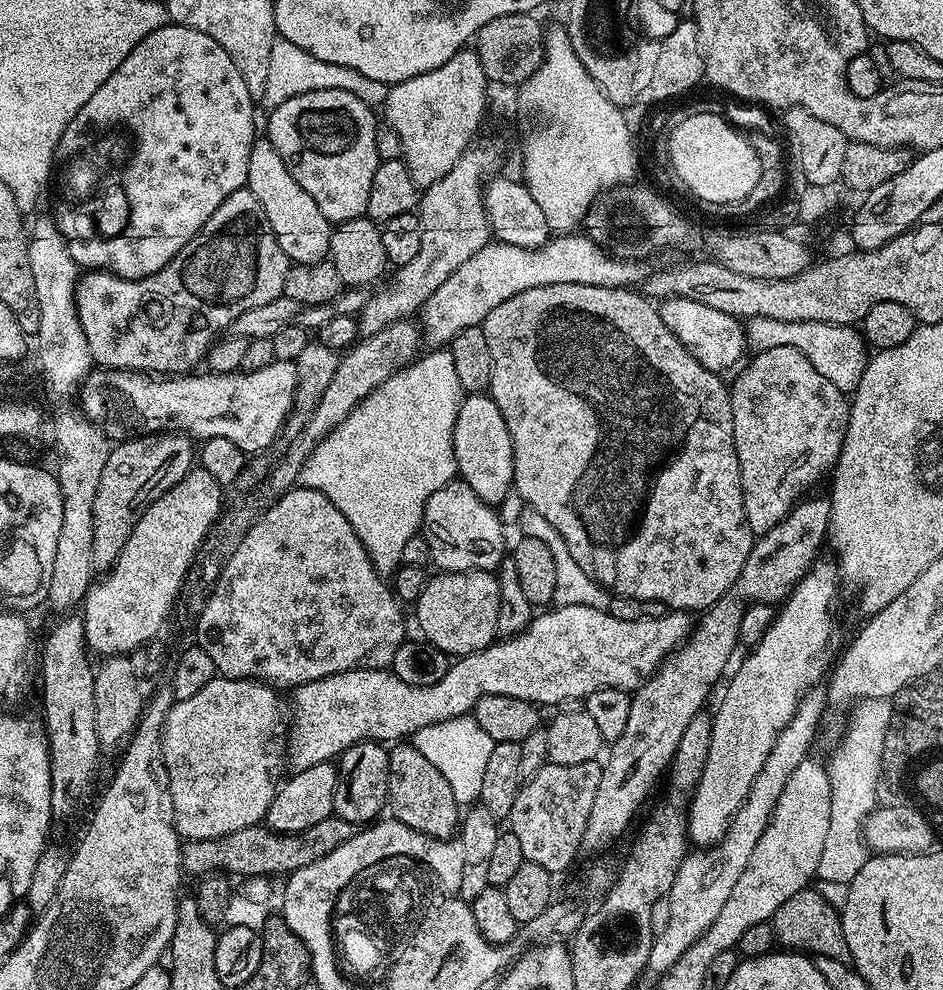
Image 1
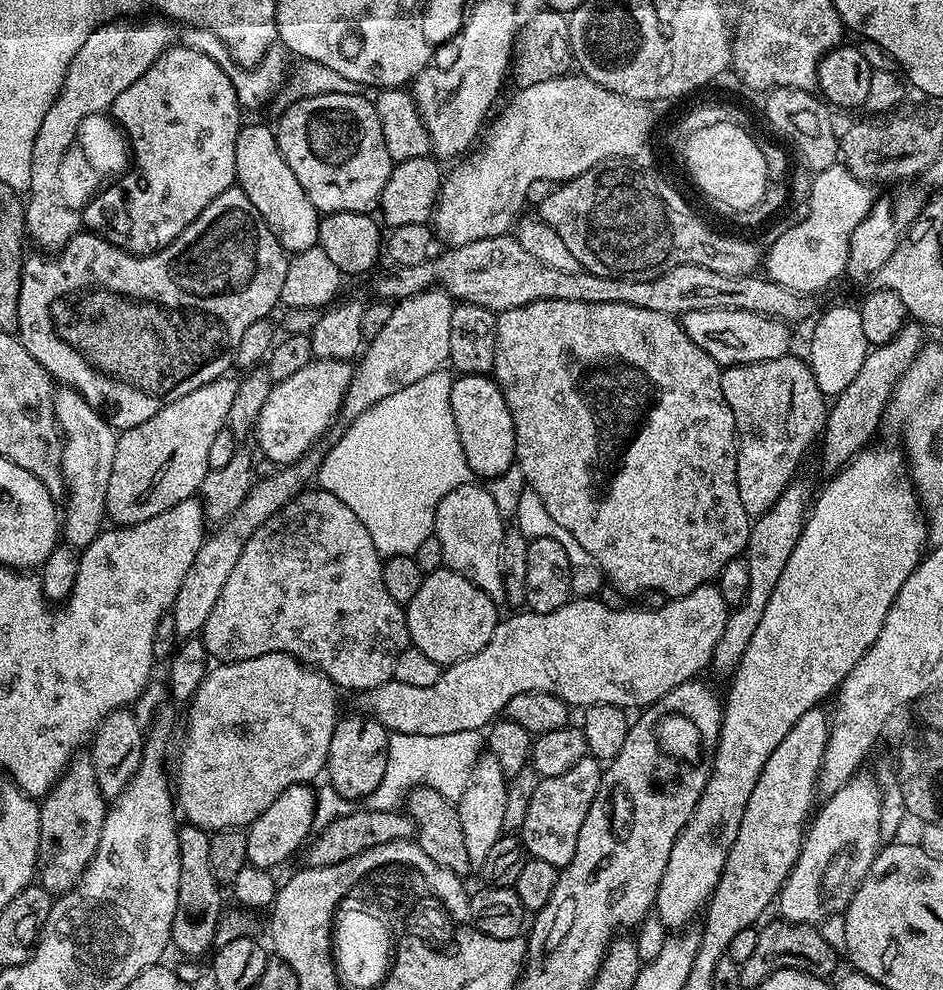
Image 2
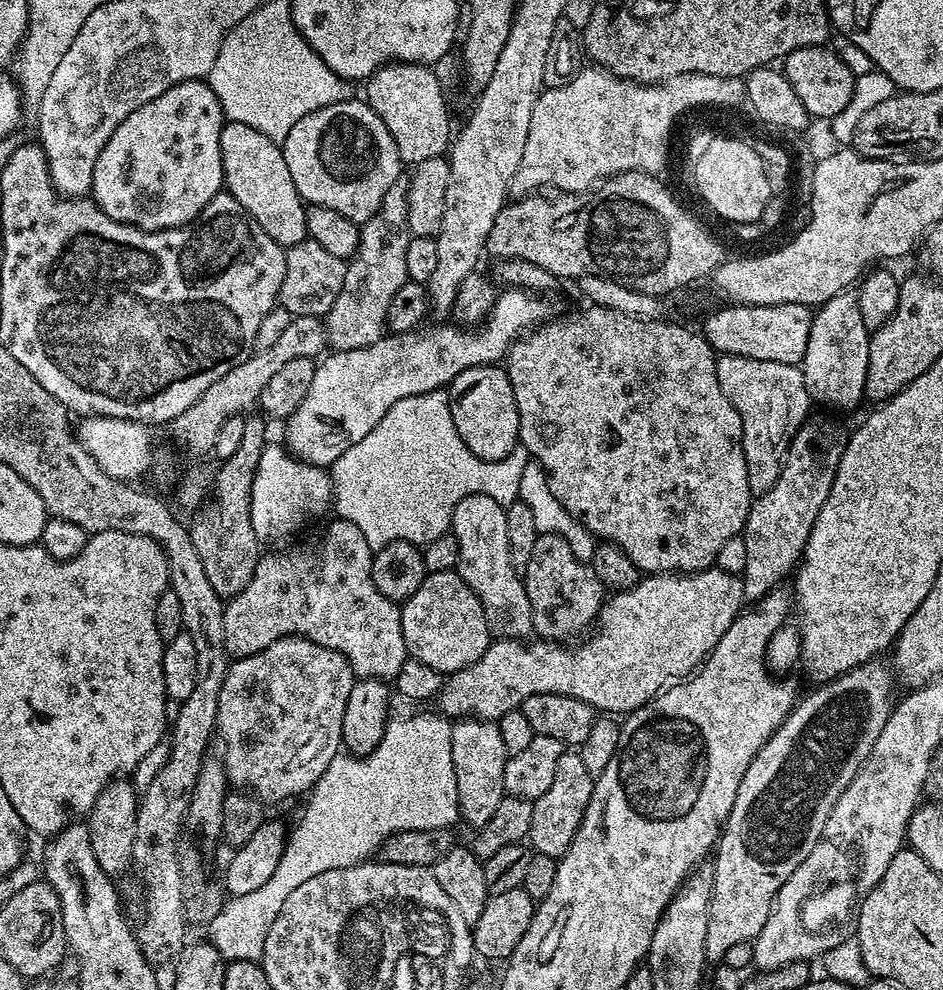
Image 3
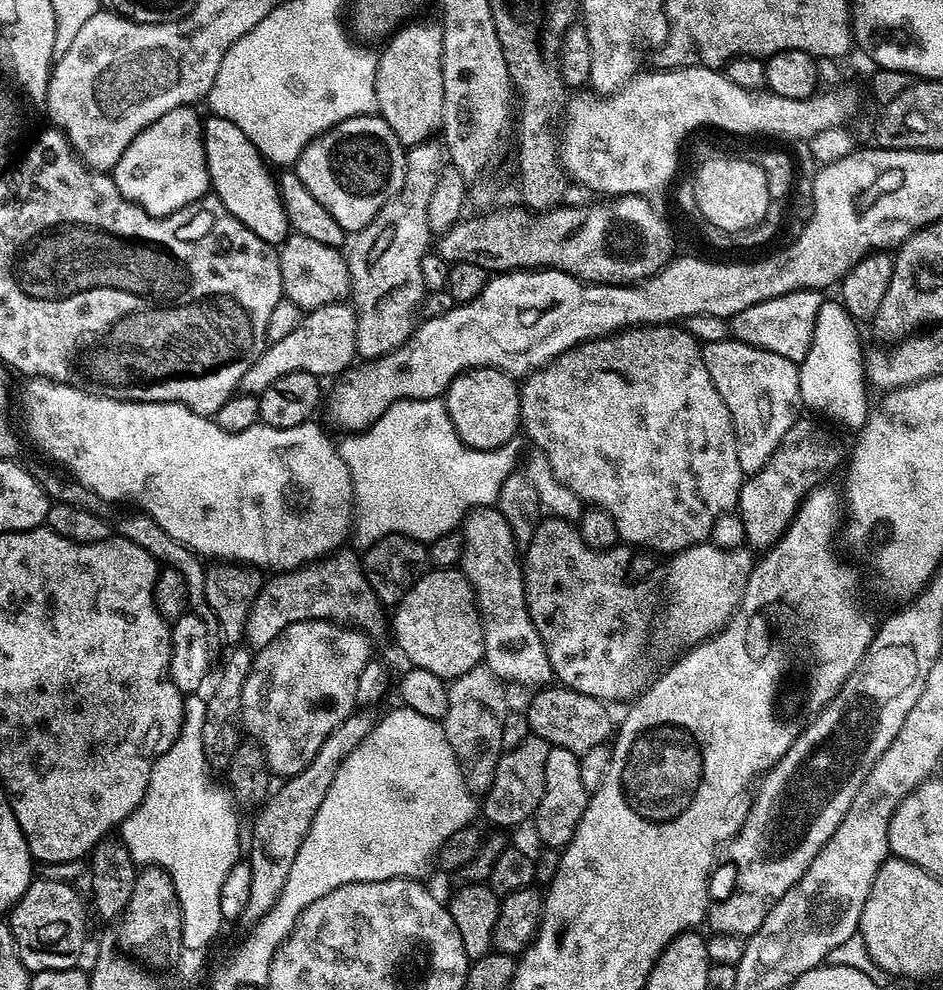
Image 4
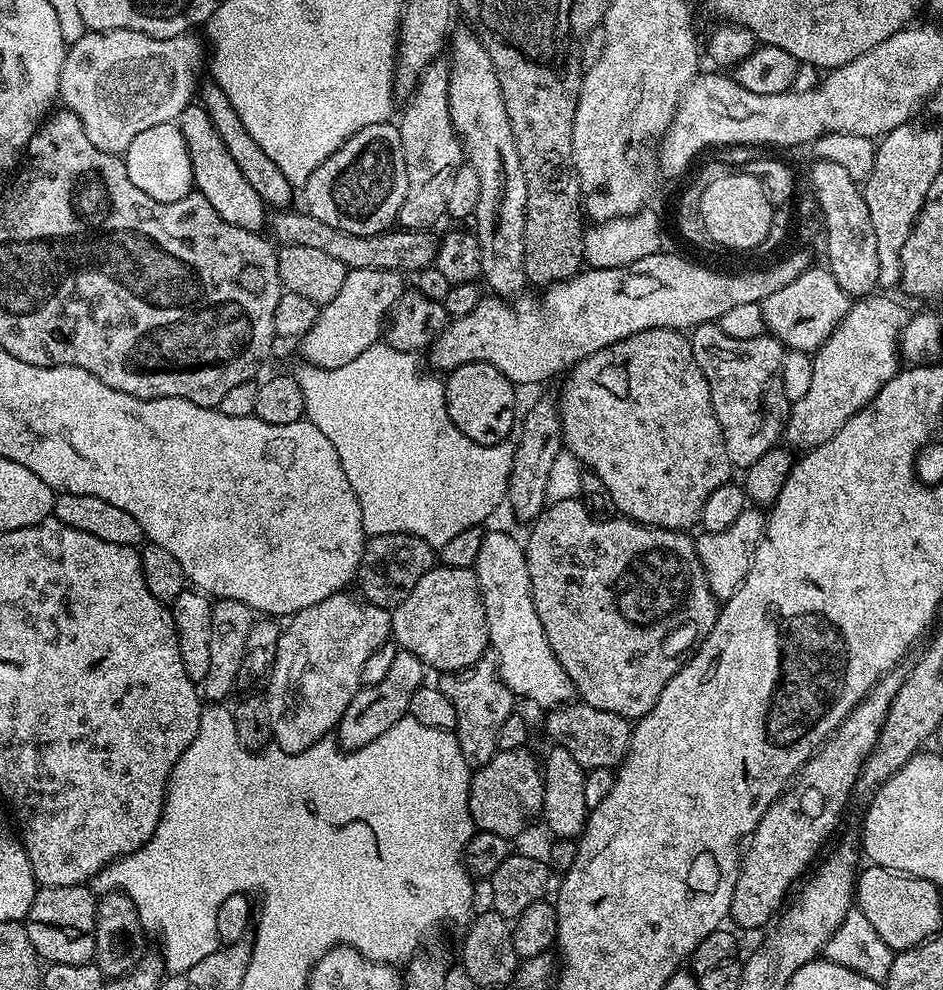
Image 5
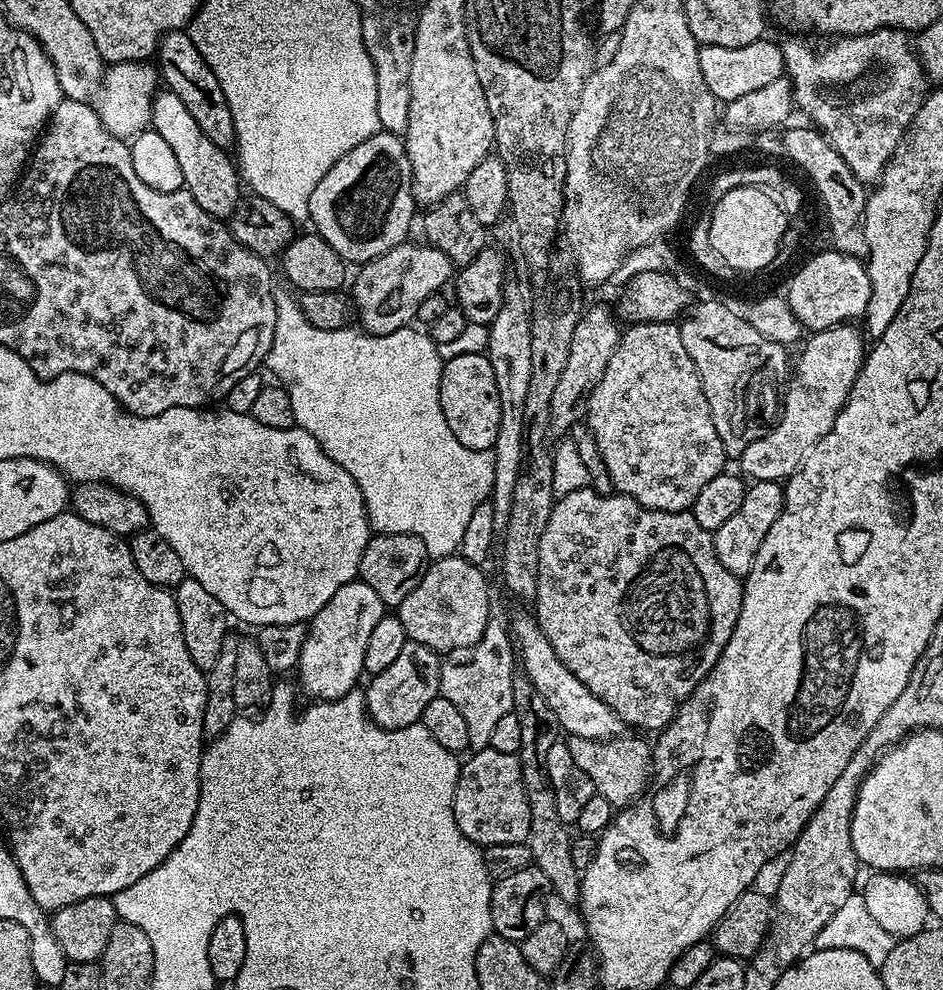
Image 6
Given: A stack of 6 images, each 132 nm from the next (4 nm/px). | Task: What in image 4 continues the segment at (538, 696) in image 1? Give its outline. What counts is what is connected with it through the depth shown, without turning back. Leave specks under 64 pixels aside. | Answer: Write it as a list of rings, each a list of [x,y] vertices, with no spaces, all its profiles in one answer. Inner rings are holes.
[[[705,542],[702,544],[695,544],[694,546],[690,546],[686,550],[675,553],[675,555],[671,557],[672,569],[669,570],[668,576],[666,572],[666,600],[668,596],[668,605],[666,605],[664,608],[664,628],[669,632],[668,638],[670,641],[682,646],[681,648],[689,648],[695,644],[700,644],[701,641],[707,640],[710,636],[716,635],[716,633],[719,632],[725,624],[727,624],[728,619],[730,619],[732,615],[735,614],[736,607],[740,605],[740,599],[746,590],[746,582],[748,581],[748,576],[752,572],[752,565],[754,563],[754,556],[751,555],[753,555],[753,553],[749,551],[747,547],[719,548],[718,546],[714,546],[711,542]]]

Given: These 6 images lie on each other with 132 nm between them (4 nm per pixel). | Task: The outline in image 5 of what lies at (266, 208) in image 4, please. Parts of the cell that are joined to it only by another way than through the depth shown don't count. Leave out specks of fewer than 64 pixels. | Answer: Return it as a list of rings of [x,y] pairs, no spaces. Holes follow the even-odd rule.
[[[193,102],[186,106],[186,110],[182,110],[178,123],[182,130],[182,138],[186,138],[195,191],[200,192],[202,198],[206,198],[206,202],[210,202],[210,206],[214,206],[214,210],[218,210],[220,217],[225,222],[230,222],[230,226],[260,232],[263,224],[264,227],[266,224],[266,206],[262,202],[262,198],[258,198],[257,192],[250,187],[250,182],[246,182],[246,177],[242,174],[242,170],[238,170],[234,158],[230,158],[230,154],[226,154],[226,146],[222,146],[222,138],[218,138],[218,130],[214,130],[214,122],[210,122],[210,114],[206,114],[206,110],[199,102]]]

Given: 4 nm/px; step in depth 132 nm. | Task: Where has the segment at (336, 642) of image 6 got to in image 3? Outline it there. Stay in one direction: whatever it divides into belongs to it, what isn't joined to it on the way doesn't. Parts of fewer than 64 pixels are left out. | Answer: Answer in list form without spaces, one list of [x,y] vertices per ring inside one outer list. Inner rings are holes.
[[[287,636],[258,654],[233,659],[226,682],[222,682],[222,694],[218,694],[215,730],[218,740],[224,743],[222,759],[229,785],[247,790],[269,805],[311,793],[326,766],[341,751],[342,714],[346,714],[346,698],[350,698],[353,683],[350,662],[340,652],[318,646],[303,636]]]

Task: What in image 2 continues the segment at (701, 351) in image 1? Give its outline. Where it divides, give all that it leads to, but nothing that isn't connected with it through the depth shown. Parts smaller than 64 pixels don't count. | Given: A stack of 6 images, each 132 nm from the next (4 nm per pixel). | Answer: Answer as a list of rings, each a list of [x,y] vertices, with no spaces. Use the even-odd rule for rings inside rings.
[[[690,310],[682,318],[690,342],[702,346],[710,358],[721,366],[753,364],[789,355],[792,332],[783,320],[754,314],[750,310]]]

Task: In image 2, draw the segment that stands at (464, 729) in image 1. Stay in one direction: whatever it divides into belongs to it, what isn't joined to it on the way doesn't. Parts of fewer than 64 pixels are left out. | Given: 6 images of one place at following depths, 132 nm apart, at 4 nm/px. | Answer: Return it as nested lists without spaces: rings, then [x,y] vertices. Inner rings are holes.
[[[474,730],[458,734],[402,734],[393,732],[388,738],[386,774],[374,794],[367,797],[367,807],[374,810],[397,811],[413,788],[433,788],[450,801],[460,799],[462,790],[472,777],[472,768],[482,754],[482,736]]]

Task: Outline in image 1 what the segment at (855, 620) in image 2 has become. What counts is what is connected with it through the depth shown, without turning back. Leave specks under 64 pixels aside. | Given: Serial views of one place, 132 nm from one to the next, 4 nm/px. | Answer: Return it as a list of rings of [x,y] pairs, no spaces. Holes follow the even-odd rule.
[[[831,559],[823,560],[808,569],[787,600],[779,605],[778,611],[773,615],[772,625],[768,627],[766,634],[762,634],[761,640],[750,648],[747,653],[749,656],[733,674],[720,705],[714,708],[710,754],[706,754],[706,766],[702,766],[702,774],[698,778],[696,789],[692,791],[691,800],[688,801],[688,838],[697,849],[707,849],[724,837],[746,794],[750,794],[750,786],[754,786],[758,770],[762,770],[766,758],[770,758],[770,750],[778,734],[788,725],[790,718],[794,718],[801,698],[813,691],[819,685],[816,683],[820,679],[823,681],[829,671],[828,655],[832,652],[832,639],[836,636],[838,569]]]

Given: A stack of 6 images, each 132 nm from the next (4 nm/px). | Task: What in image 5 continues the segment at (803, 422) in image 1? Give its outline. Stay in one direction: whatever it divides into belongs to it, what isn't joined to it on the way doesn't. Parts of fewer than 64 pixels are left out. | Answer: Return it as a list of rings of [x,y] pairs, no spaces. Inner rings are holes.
[[[719,323],[699,324],[691,329],[690,339],[694,358],[708,379],[710,398],[714,402],[714,414],[722,426],[726,442],[726,454],[737,469],[745,470],[771,448],[777,447],[786,427],[786,417],[790,411],[790,396],[784,393],[784,380],[780,371],[784,368],[786,349],[775,336],[763,334],[756,338],[730,338],[720,329]]]

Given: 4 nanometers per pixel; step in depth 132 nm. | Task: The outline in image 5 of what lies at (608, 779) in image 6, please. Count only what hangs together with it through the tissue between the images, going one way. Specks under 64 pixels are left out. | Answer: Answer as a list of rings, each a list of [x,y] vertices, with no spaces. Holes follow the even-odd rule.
[[[569,702],[553,708],[547,713],[544,728],[548,731],[551,743],[557,748],[570,750],[574,762],[586,770],[590,768],[611,768],[619,766],[630,746],[633,725],[624,716],[598,710],[583,702]]]

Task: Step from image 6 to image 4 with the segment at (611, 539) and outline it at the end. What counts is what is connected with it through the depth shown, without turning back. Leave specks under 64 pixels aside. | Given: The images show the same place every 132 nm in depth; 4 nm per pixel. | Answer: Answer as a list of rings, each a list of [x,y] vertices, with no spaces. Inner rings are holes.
[[[548,516],[541,519],[538,530],[534,530],[534,538],[530,538],[530,542],[522,552],[526,606],[530,610],[530,618],[534,622],[534,630],[538,630],[538,634],[544,643],[546,658],[550,658],[553,677],[563,687],[578,690],[578,694],[590,694],[590,698],[598,698],[605,702],[613,702],[612,700],[631,702],[648,687],[650,675],[648,676],[647,670],[643,668],[644,655],[648,652],[648,631],[652,628],[652,611],[656,608],[656,599],[659,596],[661,599],[662,596],[662,576],[661,573],[660,576],[656,573],[656,560],[657,557],[655,555],[635,546],[629,547],[623,542],[617,544],[615,548],[591,548],[586,546],[586,542],[582,542],[580,529],[573,521],[563,520],[557,516]]]

